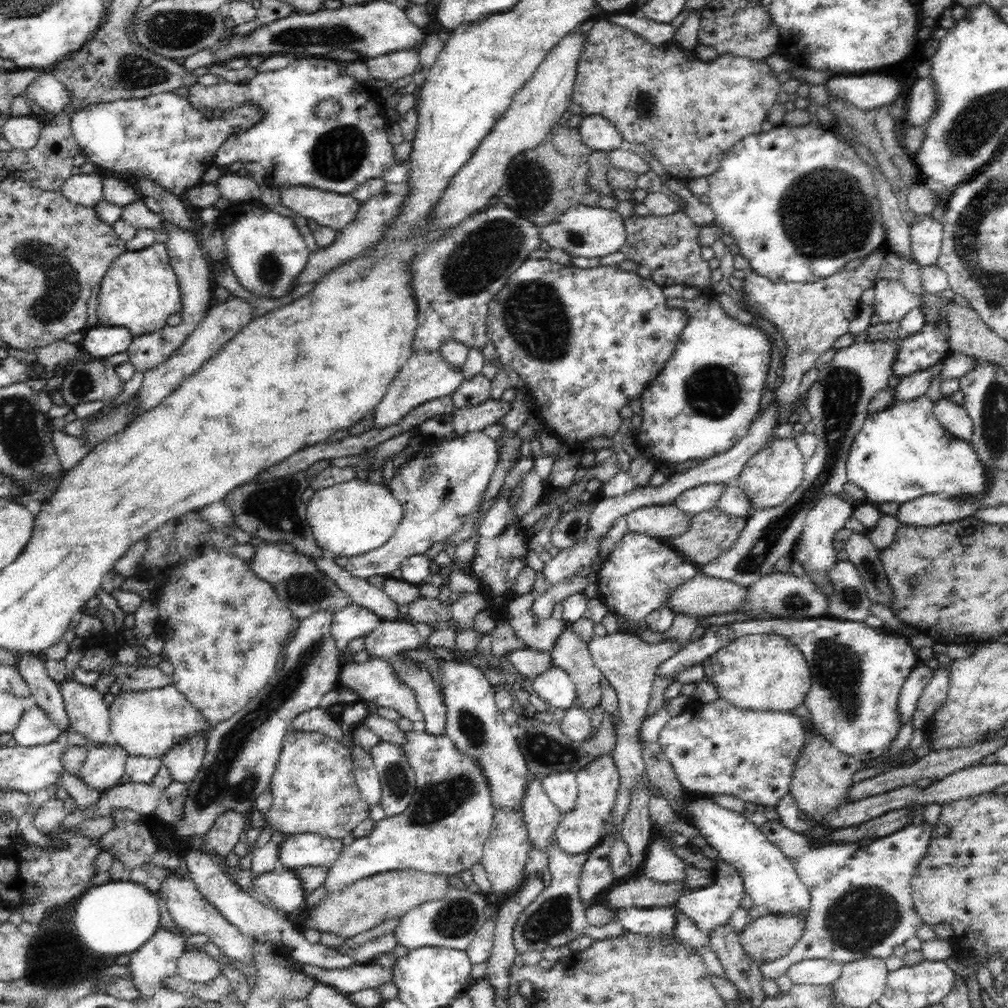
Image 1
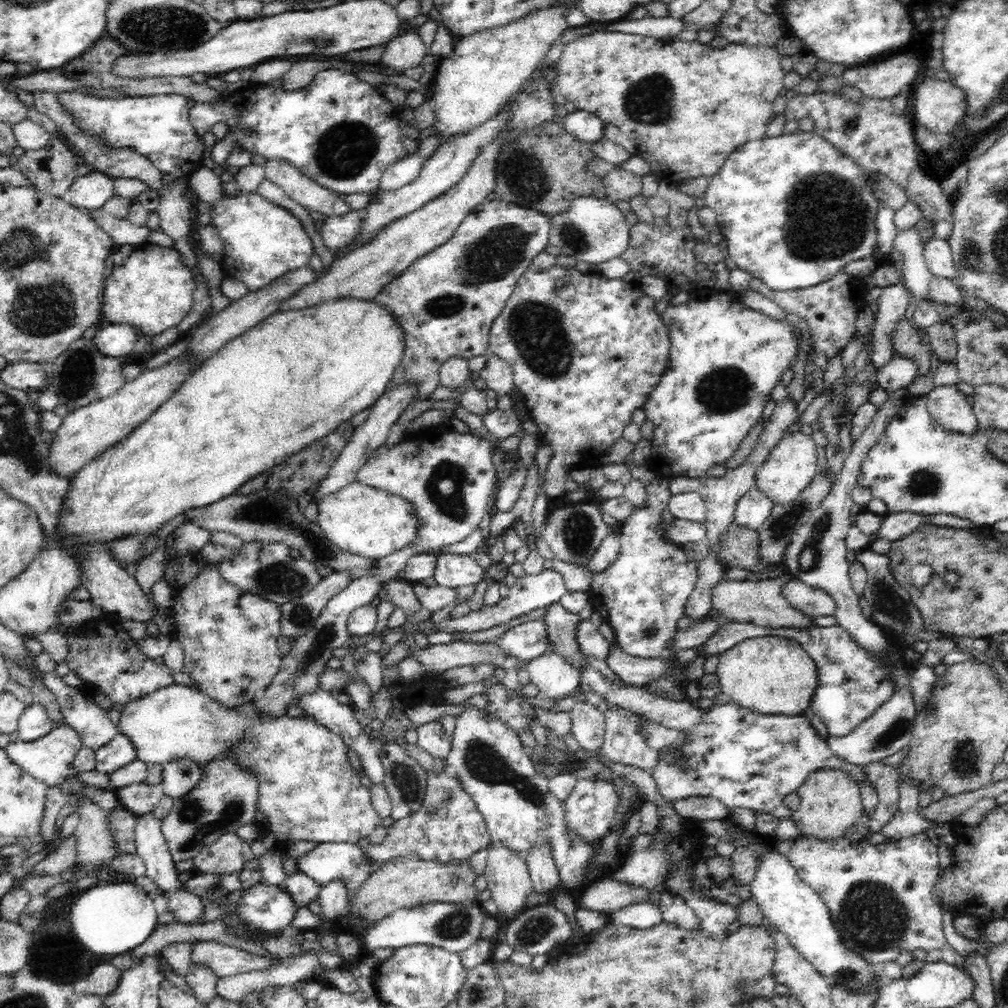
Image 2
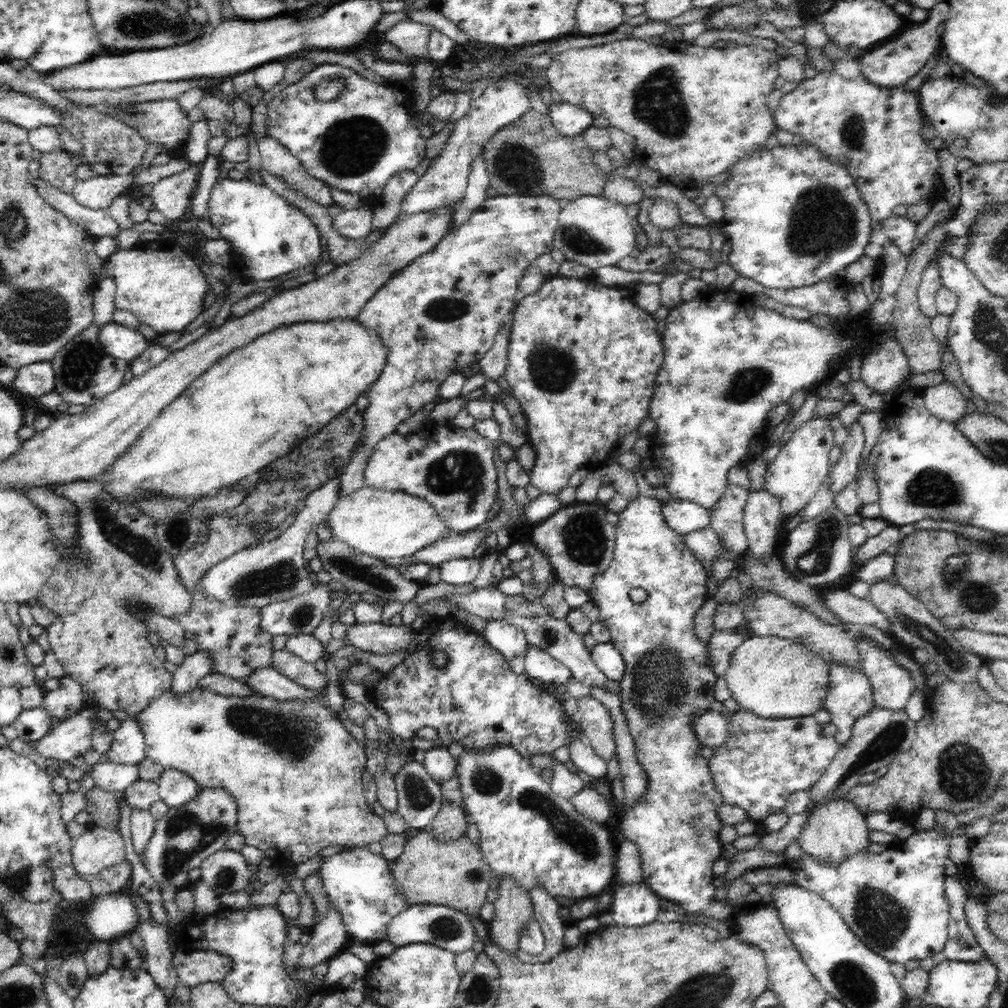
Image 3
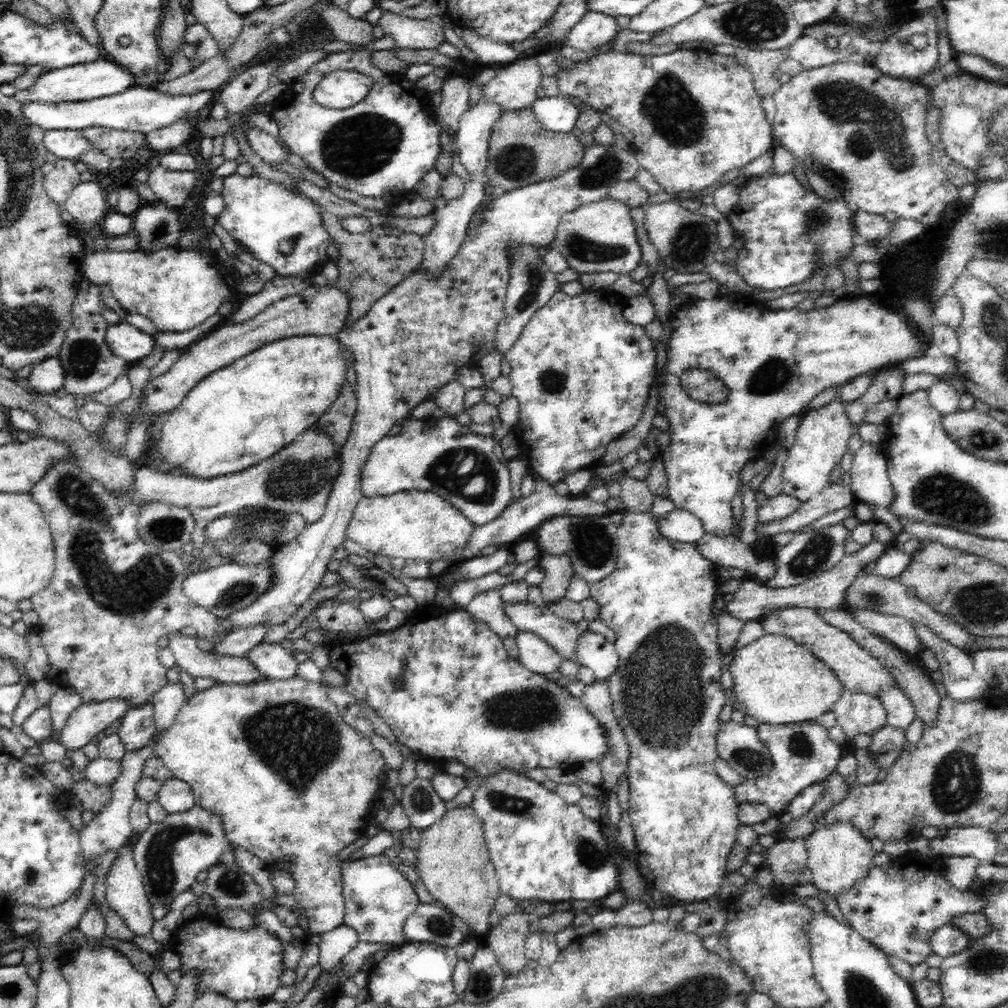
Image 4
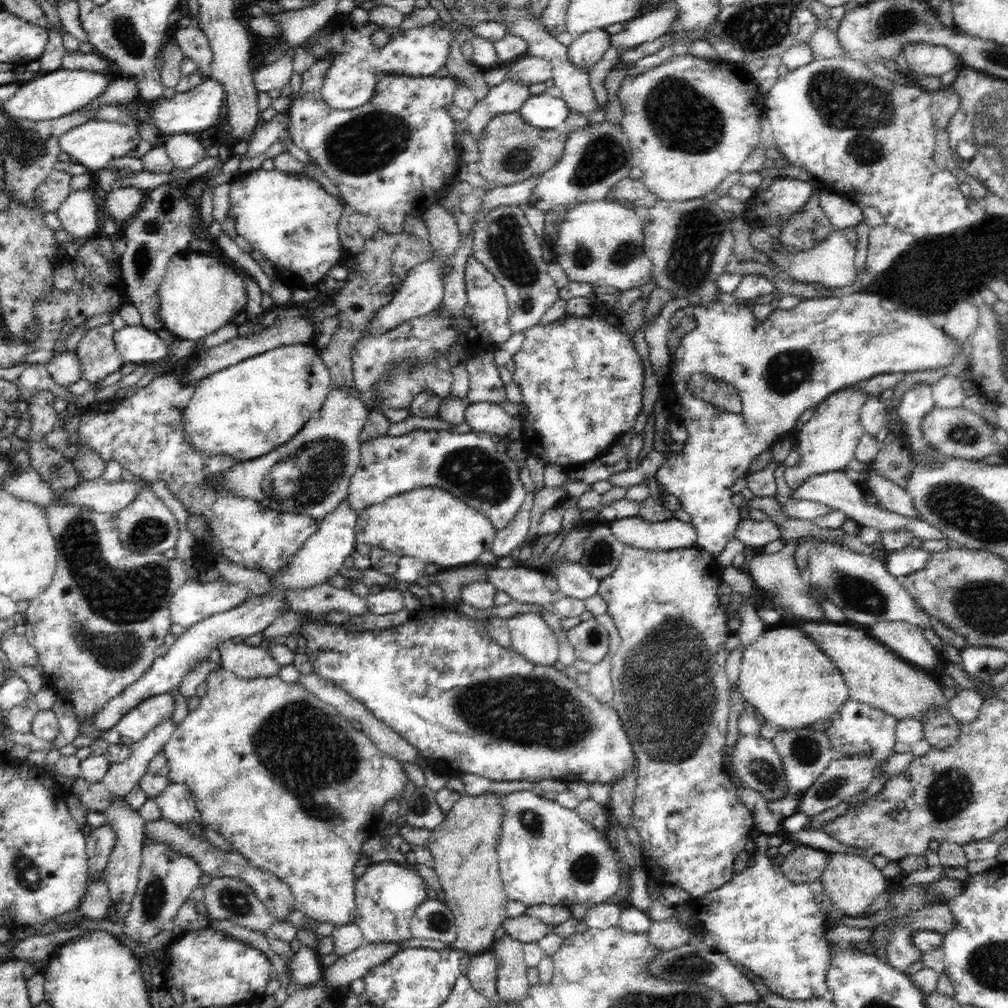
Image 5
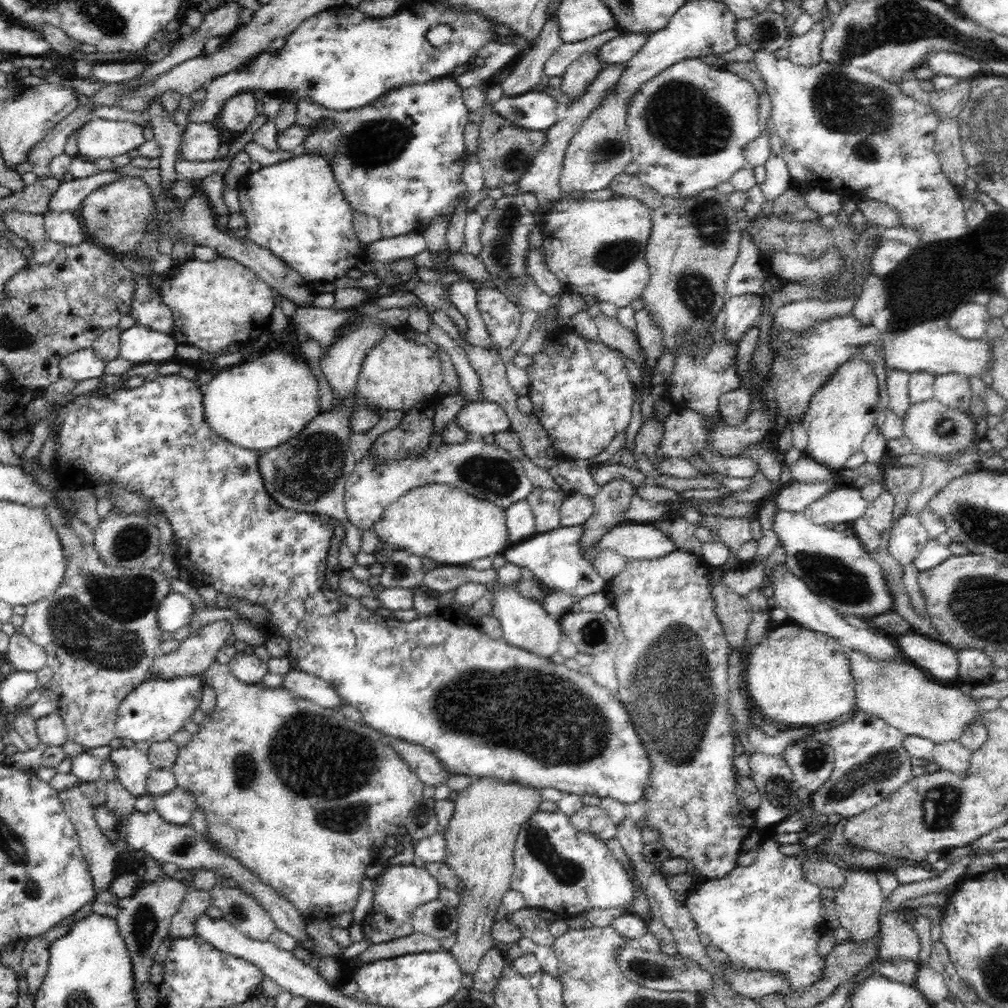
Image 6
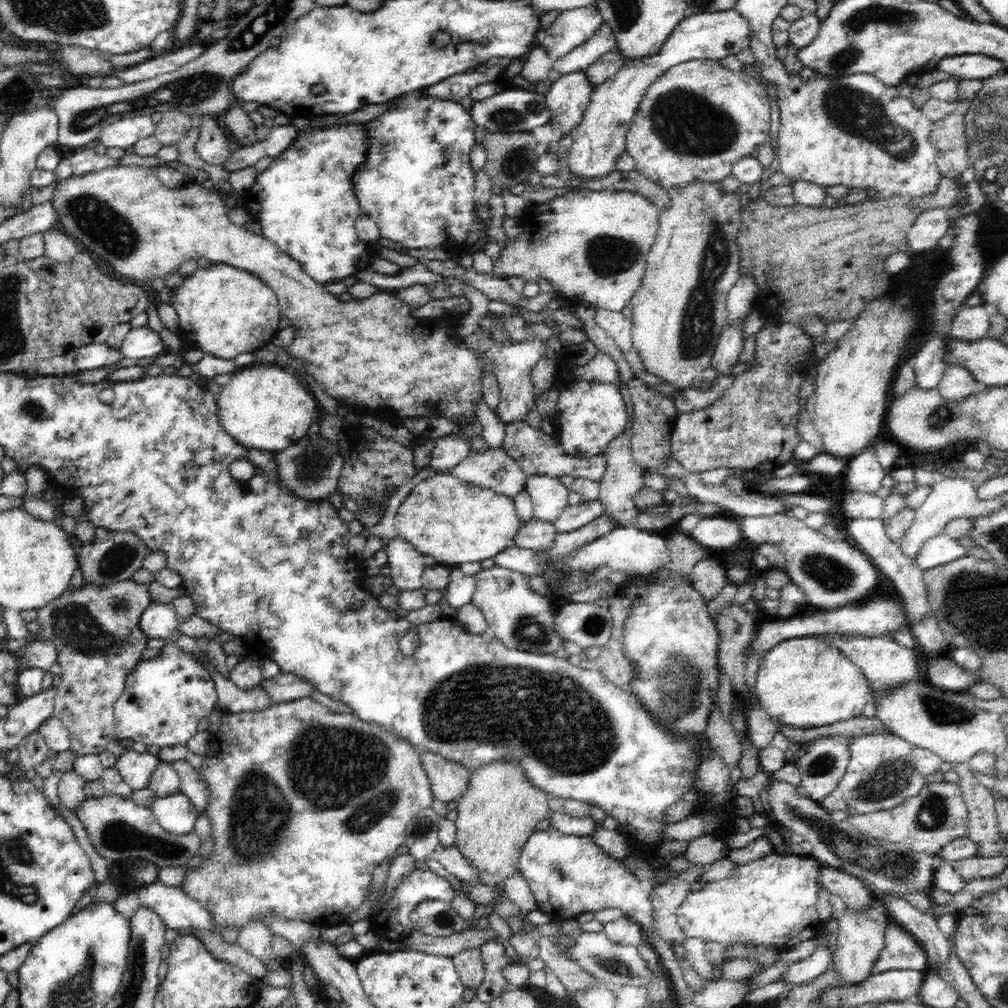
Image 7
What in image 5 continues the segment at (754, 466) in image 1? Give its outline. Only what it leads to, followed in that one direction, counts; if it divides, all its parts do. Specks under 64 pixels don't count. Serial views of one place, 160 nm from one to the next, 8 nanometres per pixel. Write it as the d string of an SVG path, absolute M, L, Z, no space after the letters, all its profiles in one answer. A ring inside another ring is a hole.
M858 383L847 386L824 398L816 407L813 416L805 422L796 436L796 447L800 453L800 462L788 466L784 478L788 486L795 489L811 476L830 471L846 470L848 462L855 457L855 450L860 442L864 427L860 422L860 413L865 406L867 395L858 387Z

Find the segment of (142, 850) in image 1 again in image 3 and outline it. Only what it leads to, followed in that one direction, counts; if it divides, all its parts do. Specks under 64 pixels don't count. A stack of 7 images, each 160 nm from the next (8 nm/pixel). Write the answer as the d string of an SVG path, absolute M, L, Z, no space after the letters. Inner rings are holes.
M94 786L86 792L85 812L91 817L92 824L106 828L114 828L120 824L120 810L117 804L118 795Z

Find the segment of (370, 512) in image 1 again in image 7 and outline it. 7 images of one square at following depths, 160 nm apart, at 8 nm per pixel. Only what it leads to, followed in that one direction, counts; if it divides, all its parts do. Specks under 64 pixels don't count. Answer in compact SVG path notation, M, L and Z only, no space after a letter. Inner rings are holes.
M433 472L418 483L397 510L397 533L395 538L404 538L423 555L435 558L437 564L458 566L464 562L481 562L493 558L504 549L515 546L515 537L521 527L516 515L512 497L495 493L490 488L482 488L462 481L450 473Z

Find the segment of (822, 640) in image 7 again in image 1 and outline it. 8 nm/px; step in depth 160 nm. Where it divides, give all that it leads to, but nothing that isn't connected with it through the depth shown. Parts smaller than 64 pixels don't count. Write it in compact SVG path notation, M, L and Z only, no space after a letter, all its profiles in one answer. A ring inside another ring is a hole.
M780 634L742 635L720 648L716 654L706 658L702 666L705 679L716 686L719 696L742 710L774 710L790 713L791 710L805 703L806 694L811 687L808 661L789 638Z

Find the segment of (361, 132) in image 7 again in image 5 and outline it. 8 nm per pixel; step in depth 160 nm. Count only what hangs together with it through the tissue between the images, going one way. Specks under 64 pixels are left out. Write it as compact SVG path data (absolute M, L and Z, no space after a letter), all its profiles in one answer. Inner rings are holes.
M262 168L247 174L238 175L230 182L230 208L228 213L235 218L235 228L238 235L243 236L255 250L264 253L277 269L292 272L293 282L299 285L316 284L328 275L334 266L347 261L349 254L340 241L338 222L342 213L349 210L342 201L328 193L316 179L308 174L284 173L276 168Z

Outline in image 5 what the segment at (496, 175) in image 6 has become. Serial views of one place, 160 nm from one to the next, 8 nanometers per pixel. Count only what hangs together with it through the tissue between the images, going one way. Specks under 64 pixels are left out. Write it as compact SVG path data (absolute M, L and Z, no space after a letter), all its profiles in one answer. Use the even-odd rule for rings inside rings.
M459 47L450 50L445 67L449 70L449 75L454 77L459 84L474 89L477 100L486 96L486 92L490 88L486 85L484 79L484 69L478 68L475 64L466 60ZM519 111L495 114L477 140L479 159L474 168L495 186L521 183L531 176L550 170L562 158L568 137L565 133L558 134L555 129L544 130L530 126Z

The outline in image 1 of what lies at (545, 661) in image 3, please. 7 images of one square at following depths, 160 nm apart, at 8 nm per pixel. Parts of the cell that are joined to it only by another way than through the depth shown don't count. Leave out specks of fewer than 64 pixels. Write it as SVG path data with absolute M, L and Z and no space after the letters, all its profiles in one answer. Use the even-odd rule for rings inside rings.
M552 665L532 680L533 690L550 706L564 710L573 706L577 697L576 687L570 675L560 667Z

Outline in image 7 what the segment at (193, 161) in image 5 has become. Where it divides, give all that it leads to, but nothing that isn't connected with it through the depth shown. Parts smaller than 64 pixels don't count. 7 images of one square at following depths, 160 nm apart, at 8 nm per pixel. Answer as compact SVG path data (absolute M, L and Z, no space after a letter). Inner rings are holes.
M204 114L201 121L201 127L198 128L199 137L195 143L196 154L208 164L224 166L231 154L228 138L210 114Z

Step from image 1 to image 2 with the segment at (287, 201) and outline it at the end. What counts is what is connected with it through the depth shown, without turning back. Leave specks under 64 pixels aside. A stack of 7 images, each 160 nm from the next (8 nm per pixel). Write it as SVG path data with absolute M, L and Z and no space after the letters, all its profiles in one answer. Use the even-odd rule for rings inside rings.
M267 160L265 177L284 190L290 199L310 210L314 216L322 215L326 218L343 215L351 209L343 195L320 186L286 160Z

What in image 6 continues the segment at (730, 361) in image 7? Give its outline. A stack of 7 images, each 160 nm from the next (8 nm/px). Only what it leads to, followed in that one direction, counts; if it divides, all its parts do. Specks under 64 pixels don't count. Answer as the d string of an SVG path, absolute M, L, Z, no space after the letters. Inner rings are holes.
M743 295L728 298L722 311L726 342L738 345L744 335L758 323L764 295Z

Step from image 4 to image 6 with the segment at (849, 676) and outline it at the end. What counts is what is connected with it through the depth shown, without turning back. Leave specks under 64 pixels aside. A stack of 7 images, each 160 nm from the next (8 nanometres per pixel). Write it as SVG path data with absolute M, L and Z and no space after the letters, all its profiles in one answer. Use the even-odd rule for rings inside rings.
M844 649L855 680L856 709L886 721L905 736L932 740L934 745L959 740L972 722L983 722L976 700L962 693L958 685L938 683L917 665L907 660L872 660L867 654Z

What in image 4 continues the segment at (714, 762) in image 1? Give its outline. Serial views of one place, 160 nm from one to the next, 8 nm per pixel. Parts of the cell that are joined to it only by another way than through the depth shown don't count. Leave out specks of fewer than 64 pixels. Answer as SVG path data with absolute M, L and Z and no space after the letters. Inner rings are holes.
M815 721L794 722L772 726L760 723L756 730L761 742L769 749L773 761L773 770L765 776L745 779L731 788L739 804L762 804L773 813L785 812L790 802L799 792L824 780L835 772L844 748L828 738L828 729Z

